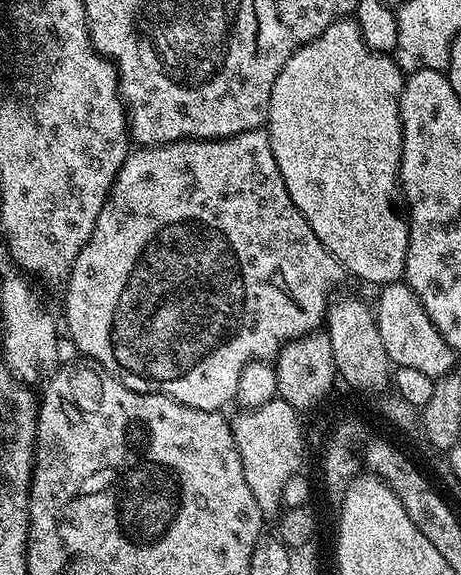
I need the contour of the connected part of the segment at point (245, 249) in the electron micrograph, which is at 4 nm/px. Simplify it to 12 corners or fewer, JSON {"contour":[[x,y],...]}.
{"contour":[[268,131],[141,146],[74,346],[195,410],[347,273]]}

